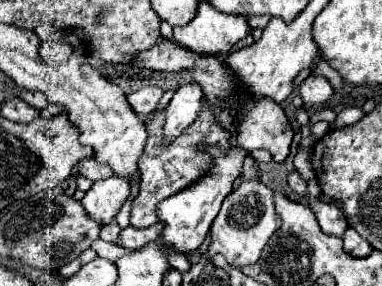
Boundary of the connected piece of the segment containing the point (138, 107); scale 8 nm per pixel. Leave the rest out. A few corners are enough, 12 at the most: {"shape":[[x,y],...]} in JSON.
{"shape":[[143,87],[129,93],[135,113],[149,115],[157,109],[163,91]]}

